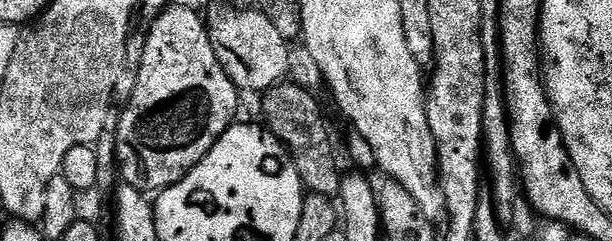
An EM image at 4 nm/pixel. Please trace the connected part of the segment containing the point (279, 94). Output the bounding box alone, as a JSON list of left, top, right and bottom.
[262,82,343,197]

